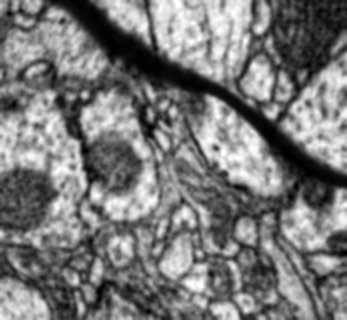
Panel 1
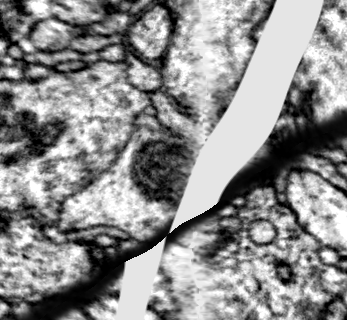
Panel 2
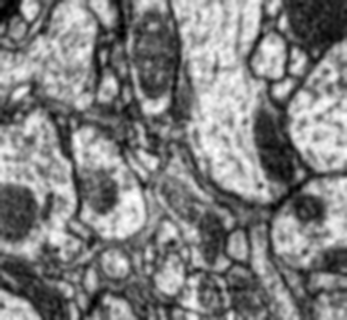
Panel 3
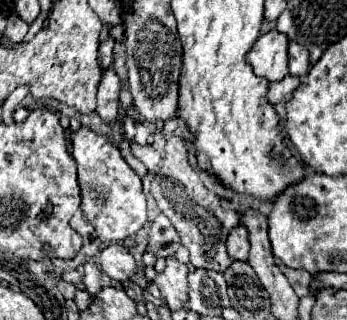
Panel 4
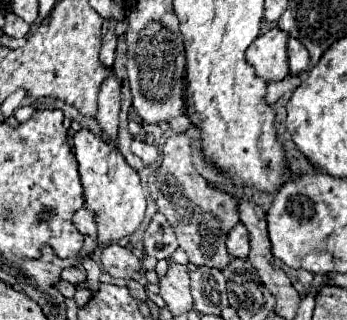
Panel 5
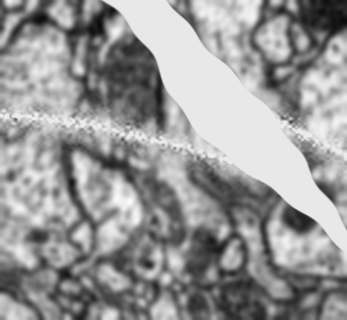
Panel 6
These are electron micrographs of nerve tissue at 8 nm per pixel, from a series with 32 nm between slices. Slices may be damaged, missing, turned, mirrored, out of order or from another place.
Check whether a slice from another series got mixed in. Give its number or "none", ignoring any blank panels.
2

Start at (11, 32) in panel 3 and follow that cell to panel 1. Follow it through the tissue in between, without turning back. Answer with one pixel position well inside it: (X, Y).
(32, 4)

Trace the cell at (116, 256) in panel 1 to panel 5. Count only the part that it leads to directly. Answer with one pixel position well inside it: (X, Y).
(120, 262)

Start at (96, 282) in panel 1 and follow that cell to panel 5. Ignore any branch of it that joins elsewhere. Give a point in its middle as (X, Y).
(93, 269)

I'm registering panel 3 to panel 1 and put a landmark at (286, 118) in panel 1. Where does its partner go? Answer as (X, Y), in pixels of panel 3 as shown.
(301, 91)

